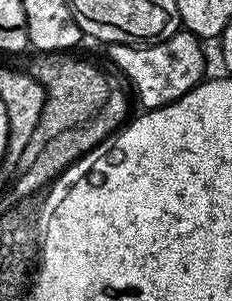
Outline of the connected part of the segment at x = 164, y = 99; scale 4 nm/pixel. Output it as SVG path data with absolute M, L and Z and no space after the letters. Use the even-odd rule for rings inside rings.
M180 31L172 39L158 41L154 45L111 44L109 49L110 57L114 60L115 67L130 80L130 85L134 88L134 93L138 96L139 103L143 105L141 108L149 111L172 104L176 99L180 99L188 91L192 91L197 85L202 84L207 76L206 53L202 50L202 45L203 42L194 33Z

